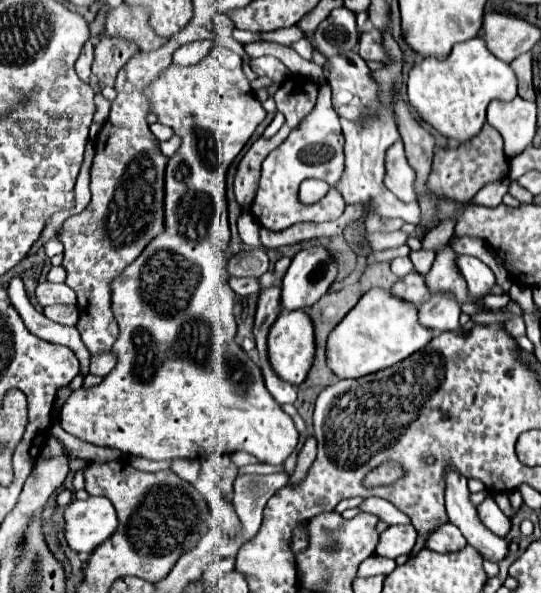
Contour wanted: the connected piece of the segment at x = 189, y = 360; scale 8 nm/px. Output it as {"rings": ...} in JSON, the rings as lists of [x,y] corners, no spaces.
{"rings":[[[213,47],[201,63],[191,67],[171,65],[147,87],[151,111],[159,117],[159,123],[173,127],[183,143],[169,159],[165,171],[165,231],[153,237],[143,253],[111,281],[111,309],[119,323],[119,337],[111,349],[117,357],[117,365],[91,389],[77,389],[75,393],[71,385],[57,389],[55,409],[61,411],[59,423],[81,441],[155,461],[177,457],[201,459],[211,453],[245,451],[261,463],[283,465],[297,449],[299,433],[293,419],[265,389],[261,369],[237,341],[233,317],[235,291],[229,287],[231,275],[225,269],[233,257],[233,253],[229,253],[231,235],[225,175],[231,161],[265,119],[265,109],[251,91],[241,63],[237,53],[225,47]]]}

